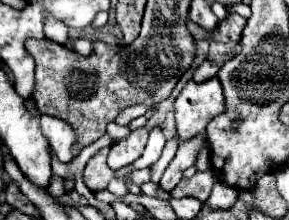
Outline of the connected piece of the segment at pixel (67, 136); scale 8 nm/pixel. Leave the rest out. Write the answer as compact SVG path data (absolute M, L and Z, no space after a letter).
M31 98L25 100L25 108L27 108L27 112L35 114L41 120L41 130L43 130L45 138L49 140L51 148L57 152L57 158L61 162L73 160L71 146L75 144L75 130L71 130L71 126L67 126L59 118L51 118L47 114L39 114L39 110L35 110L35 102L31 102Z

